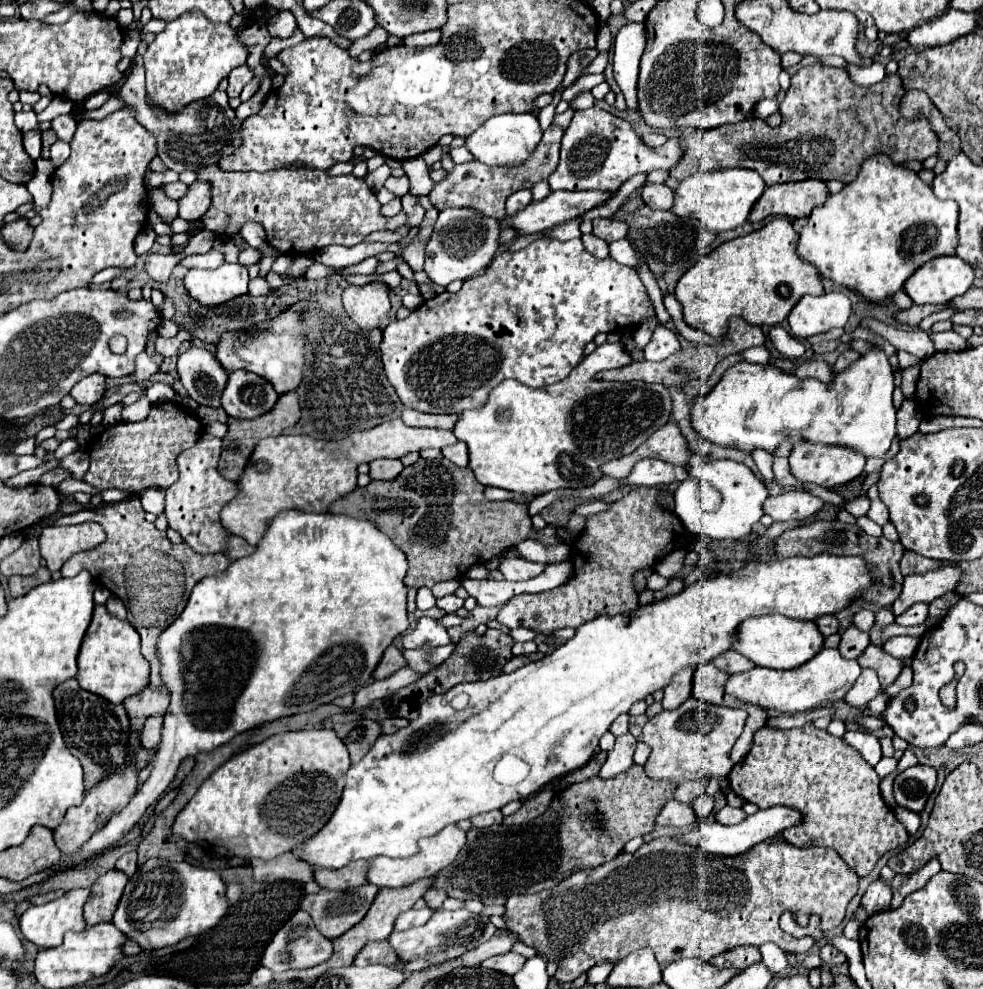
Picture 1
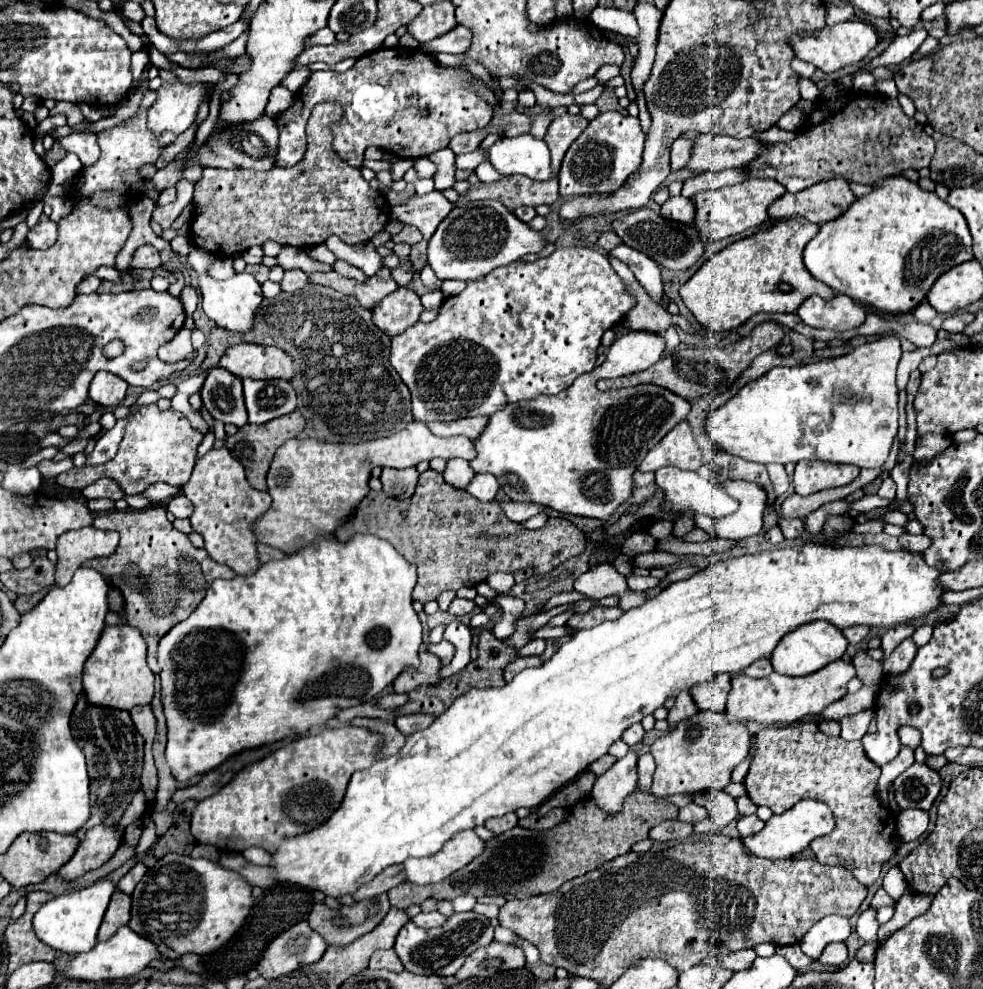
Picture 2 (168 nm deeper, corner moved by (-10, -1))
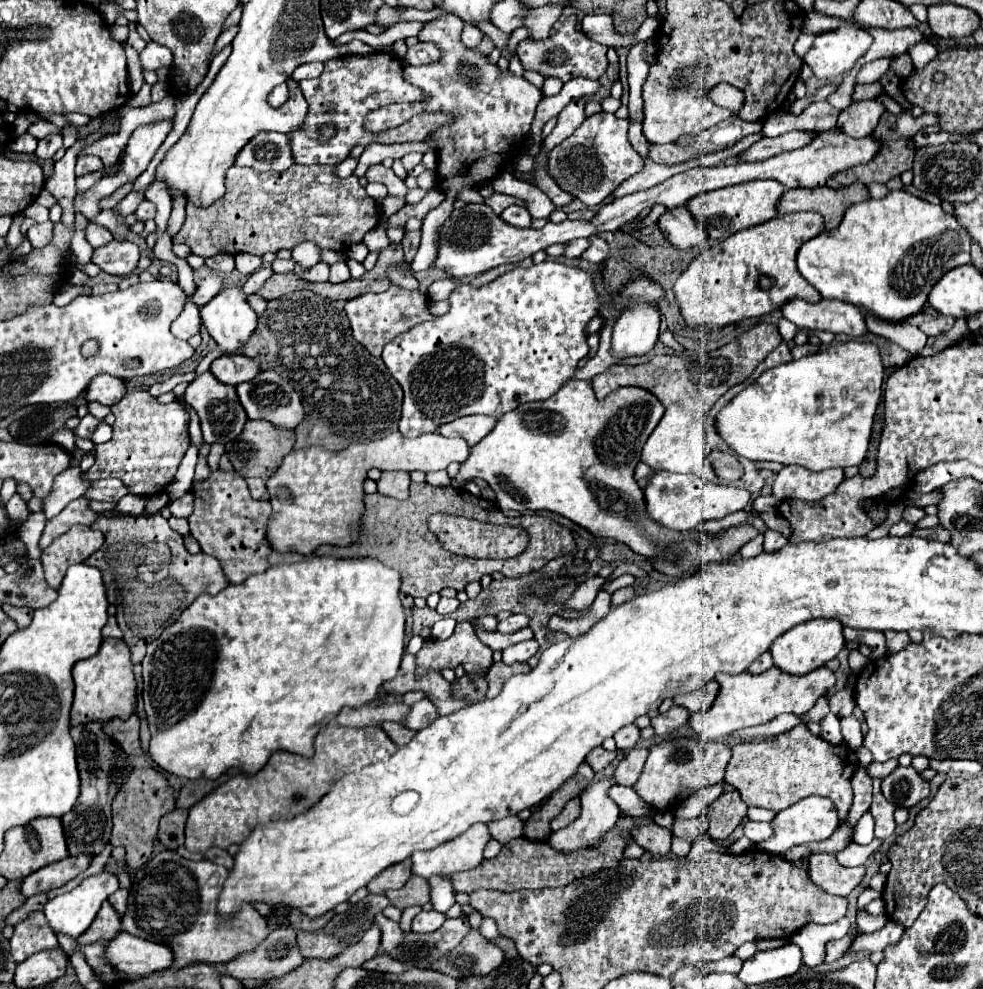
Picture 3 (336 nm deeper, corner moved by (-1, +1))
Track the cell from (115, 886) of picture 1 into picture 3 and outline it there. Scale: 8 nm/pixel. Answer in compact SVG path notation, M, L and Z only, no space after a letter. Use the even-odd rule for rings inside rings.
M105 901L101 911L97 913L95 921L91 923L91 927L77 939L77 943L89 945L89 943L97 943L97 941L107 941L107 939L113 939L119 931L121 931L121 917L117 915L115 907L111 907Z

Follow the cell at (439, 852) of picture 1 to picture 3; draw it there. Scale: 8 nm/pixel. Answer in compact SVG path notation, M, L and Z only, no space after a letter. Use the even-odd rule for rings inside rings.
M475 823L457 839L451 839L431 851L417 851L411 855L413 867L411 873L419 877L433 875L453 875L459 871L469 871L483 861L485 843L491 839L485 823Z

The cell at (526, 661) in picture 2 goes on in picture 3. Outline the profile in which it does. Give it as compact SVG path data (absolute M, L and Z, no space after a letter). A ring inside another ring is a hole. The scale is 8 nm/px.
M503 661L501 663L493 663L489 673L487 673L487 677L489 677L487 697L495 697L499 693L499 689L503 687L505 679L509 679L515 673L527 673L529 669L531 669L529 663L513 663L513 665L505 665Z

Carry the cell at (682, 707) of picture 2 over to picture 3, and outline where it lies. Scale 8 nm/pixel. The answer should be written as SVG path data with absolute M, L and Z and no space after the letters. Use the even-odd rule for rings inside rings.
M673 705L667 713L657 715L655 719L651 719L651 725L655 729L655 735L665 735L665 733L671 733L671 731L679 729L681 725L685 725L689 721L689 715L691 713L685 707Z

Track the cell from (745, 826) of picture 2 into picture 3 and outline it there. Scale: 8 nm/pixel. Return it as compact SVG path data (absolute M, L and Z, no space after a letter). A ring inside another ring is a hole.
M745 821L743 823L743 833L749 837L753 843L761 843L763 839L771 837L771 825L769 823L755 823L755 821Z

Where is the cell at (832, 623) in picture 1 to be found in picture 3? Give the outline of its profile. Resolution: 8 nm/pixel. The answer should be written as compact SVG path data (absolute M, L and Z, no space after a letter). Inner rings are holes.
M843 629L845 641L859 641L867 643L873 649L873 659L879 659L885 655L885 635L881 631L855 631L855 629Z

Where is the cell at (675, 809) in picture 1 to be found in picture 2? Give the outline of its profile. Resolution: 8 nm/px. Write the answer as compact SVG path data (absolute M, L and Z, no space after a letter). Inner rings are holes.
M674 819L674 821L664 821L664 823L656 825L650 831L648 837L652 841L682 841L682 839L686 839L690 835L692 835L692 825Z

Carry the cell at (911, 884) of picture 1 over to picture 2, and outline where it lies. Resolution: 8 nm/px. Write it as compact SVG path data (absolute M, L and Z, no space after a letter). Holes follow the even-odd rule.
M906 891L902 895L902 899L896 903L894 917L888 923L880 925L880 929L878 929L878 943L882 943L886 937L890 937L892 933L896 933L898 929L906 927L918 915L926 913L928 907L930 907L930 903L932 903L932 897L912 897L912 893Z

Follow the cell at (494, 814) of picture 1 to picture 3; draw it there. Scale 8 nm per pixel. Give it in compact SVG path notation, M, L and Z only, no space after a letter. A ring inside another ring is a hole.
M509 815L499 821L491 821L491 823L487 823L487 827L489 827L491 837L497 839L499 843L507 843L507 841L523 835L523 821L515 815Z

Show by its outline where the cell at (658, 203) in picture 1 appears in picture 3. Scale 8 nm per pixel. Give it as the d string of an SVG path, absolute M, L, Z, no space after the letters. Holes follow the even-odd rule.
M685 205L667 209L659 217L659 229L665 235L665 239L679 247L679 249L689 249L695 245L701 245L707 239L707 233L697 225L695 217L687 211Z

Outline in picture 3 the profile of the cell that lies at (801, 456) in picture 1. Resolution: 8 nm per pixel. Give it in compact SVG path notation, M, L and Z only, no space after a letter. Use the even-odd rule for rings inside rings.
M787 465L783 467L773 481L773 495L779 501L785 499L807 499L815 501L825 495L831 495L843 481L843 469L831 471L807 471L805 467Z

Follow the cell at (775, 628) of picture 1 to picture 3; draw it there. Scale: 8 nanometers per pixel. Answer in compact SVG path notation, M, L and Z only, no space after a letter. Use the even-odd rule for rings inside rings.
M815 619L815 621L801 623L799 627L793 627L791 631L783 633L769 649L773 655L775 667L785 673L791 673L791 675L807 675L809 671L825 665L827 661L837 657L837 653L845 645L841 629L843 629L843 625L835 619Z

